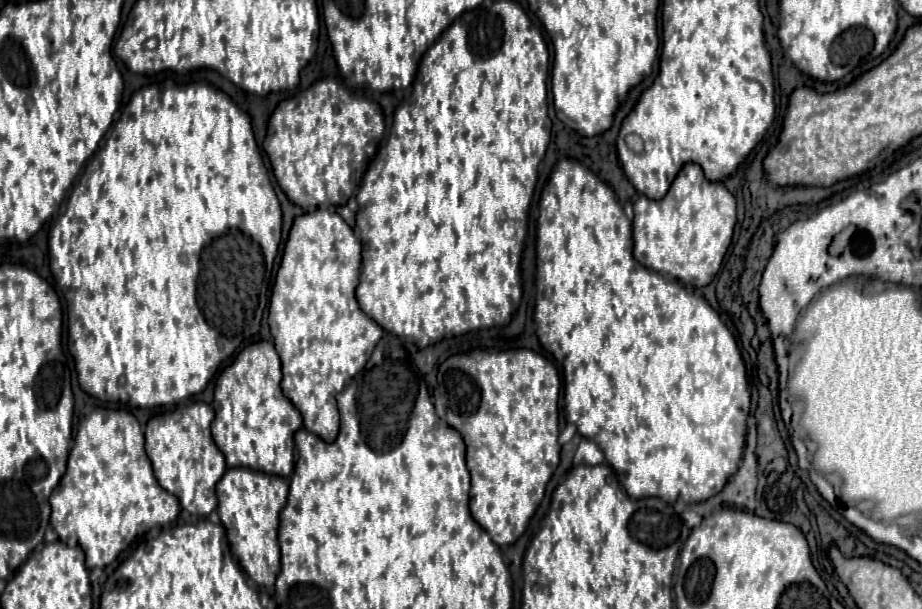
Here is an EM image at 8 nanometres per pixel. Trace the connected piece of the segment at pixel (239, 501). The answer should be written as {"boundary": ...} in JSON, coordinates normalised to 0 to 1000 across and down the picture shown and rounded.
{"boundary":[[[252,767],[234,793],[236,846],[245,865],[245,882],[252,895],[252,905],[256,908],[269,947],[289,964],[291,974],[295,974],[299,944],[304,938],[302,846],[310,829],[312,793],[312,783],[284,777],[269,767]]]}

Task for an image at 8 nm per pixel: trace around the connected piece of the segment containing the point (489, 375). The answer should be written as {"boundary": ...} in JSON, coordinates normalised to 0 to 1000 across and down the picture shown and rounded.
{"boundary":[[[516,573],[486,586],[475,606],[475,632],[469,658],[475,685],[503,718],[505,767],[512,780],[510,839],[538,895],[553,895],[568,875],[590,816],[599,773],[605,767],[605,645],[607,619],[603,603],[575,573]]]}

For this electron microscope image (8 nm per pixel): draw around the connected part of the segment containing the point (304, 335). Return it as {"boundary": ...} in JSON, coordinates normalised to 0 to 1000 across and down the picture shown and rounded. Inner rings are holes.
{"boundary":[[[341,343],[323,353],[312,383],[308,402],[304,442],[299,448],[299,465],[295,471],[291,534],[296,565],[306,593],[306,642],[319,662],[330,688],[330,701],[351,724],[362,724],[367,714],[367,675],[364,649],[373,639],[373,629],[382,622],[403,583],[406,567],[414,553],[414,537],[403,527],[386,494],[386,468],[390,452],[393,402],[384,386],[382,373],[362,343]]]}

